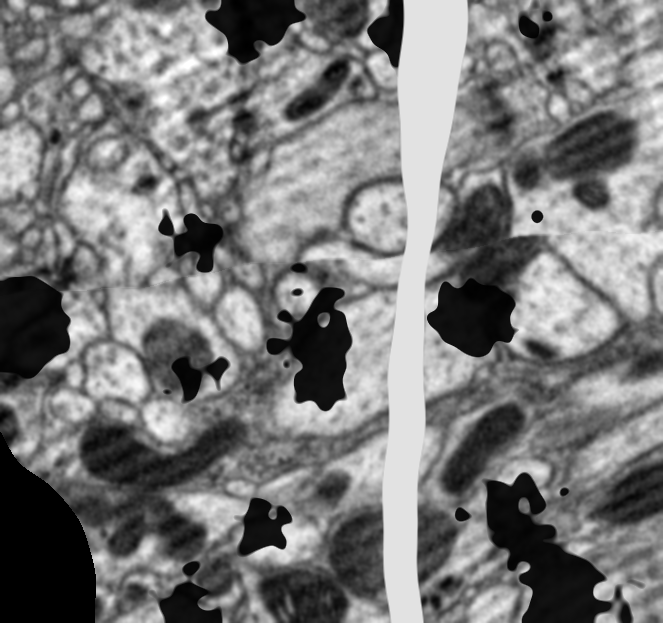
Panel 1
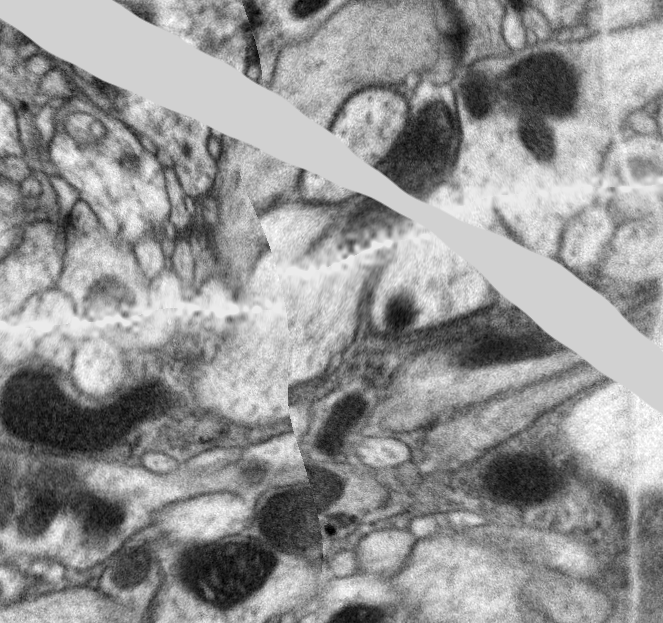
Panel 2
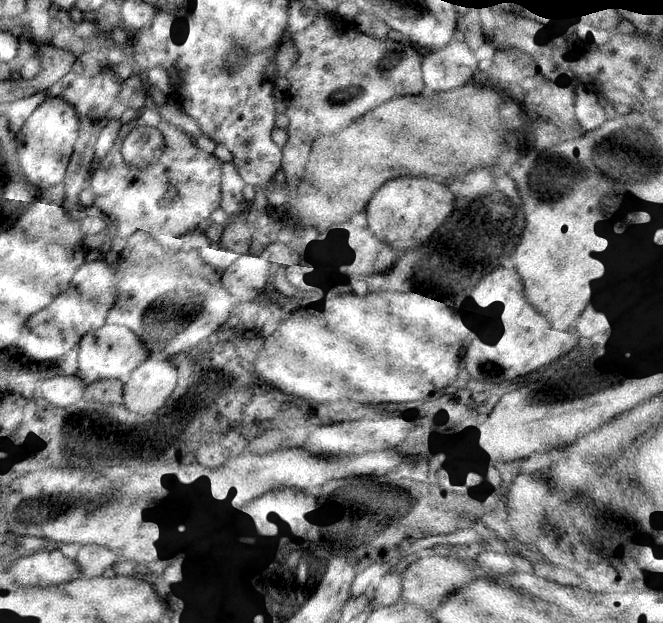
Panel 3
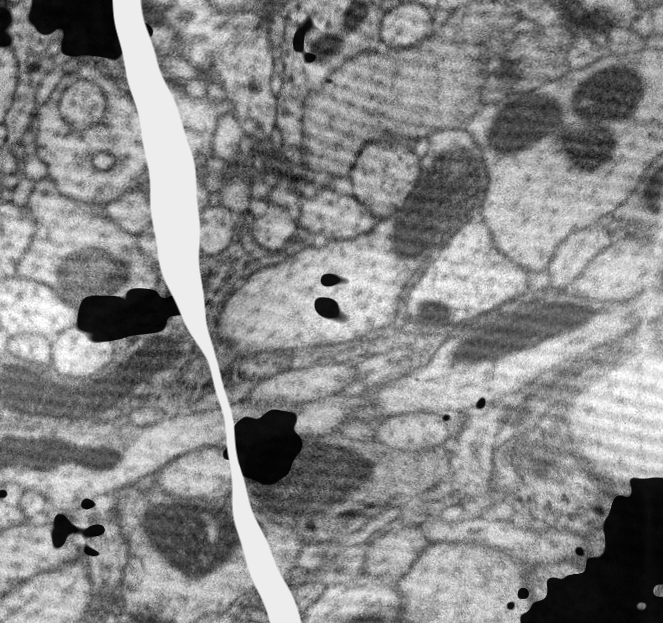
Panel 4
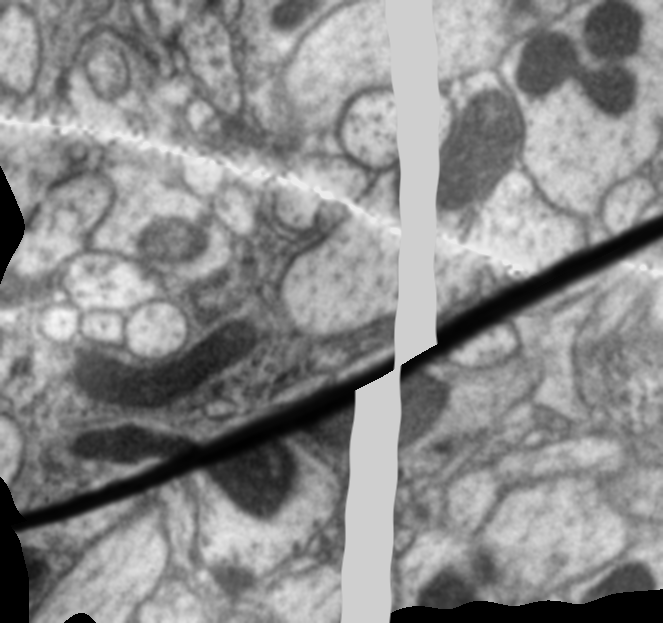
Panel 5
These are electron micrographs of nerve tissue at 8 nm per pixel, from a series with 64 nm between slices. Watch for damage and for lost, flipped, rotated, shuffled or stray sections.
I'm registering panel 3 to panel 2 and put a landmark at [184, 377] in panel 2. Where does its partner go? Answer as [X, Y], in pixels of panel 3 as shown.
[237, 354]

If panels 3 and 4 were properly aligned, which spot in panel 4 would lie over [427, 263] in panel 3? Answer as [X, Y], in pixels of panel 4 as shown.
[405, 225]

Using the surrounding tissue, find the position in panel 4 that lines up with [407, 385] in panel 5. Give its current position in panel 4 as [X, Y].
[325, 460]

